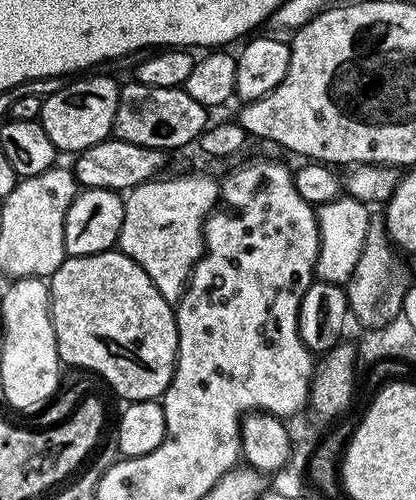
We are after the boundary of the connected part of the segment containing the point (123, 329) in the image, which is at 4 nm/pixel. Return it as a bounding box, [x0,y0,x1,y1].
[47,250,177,402]

